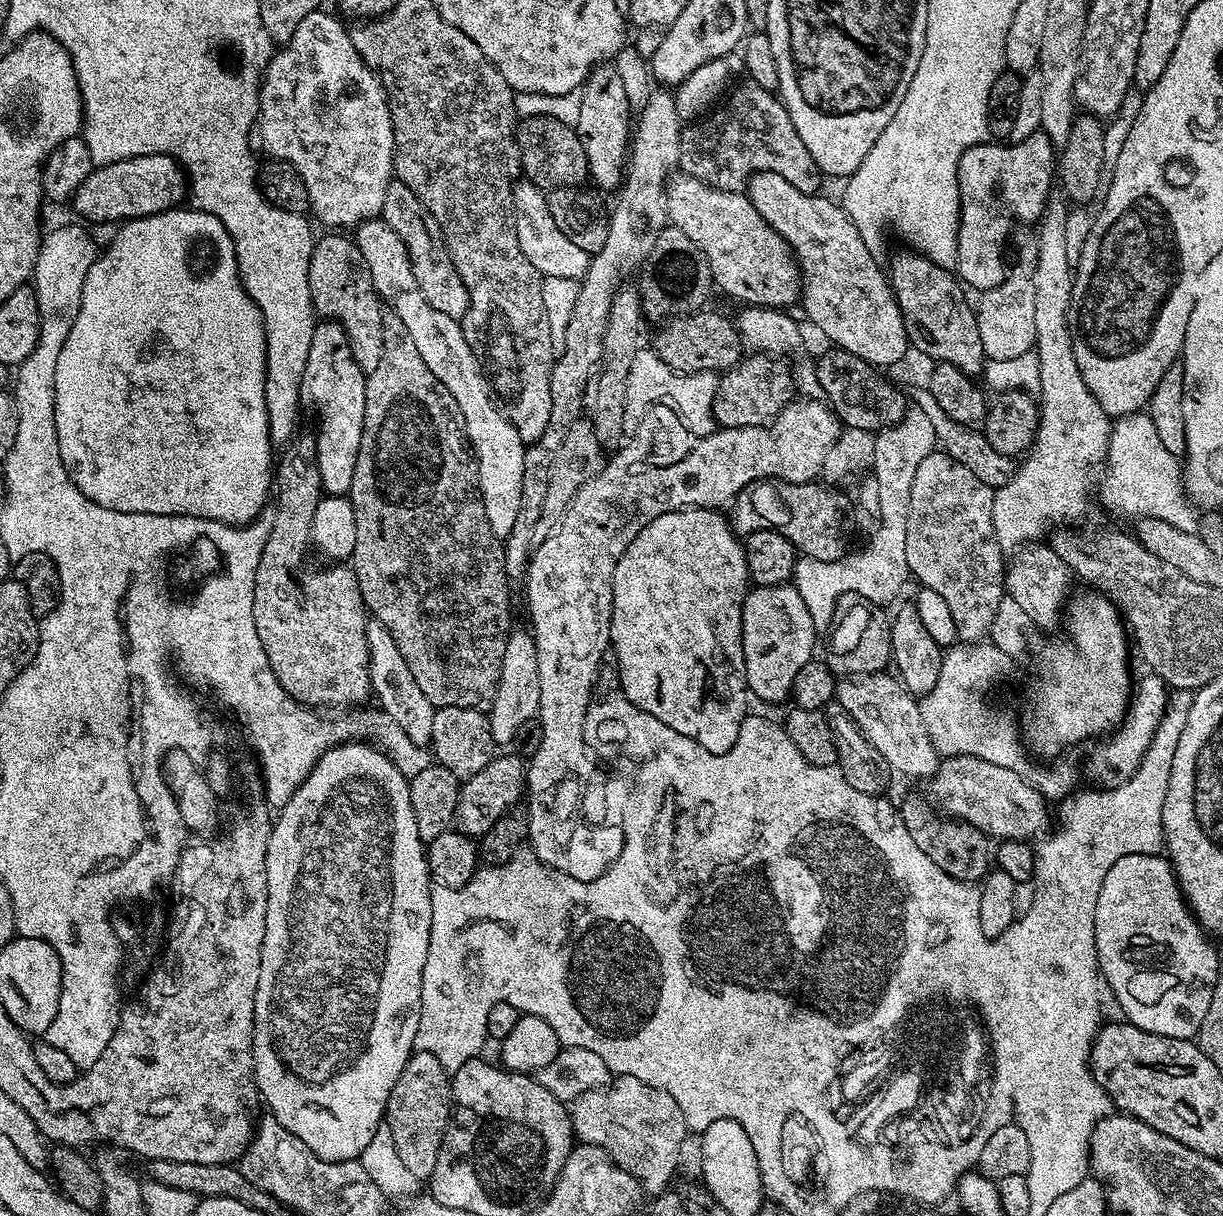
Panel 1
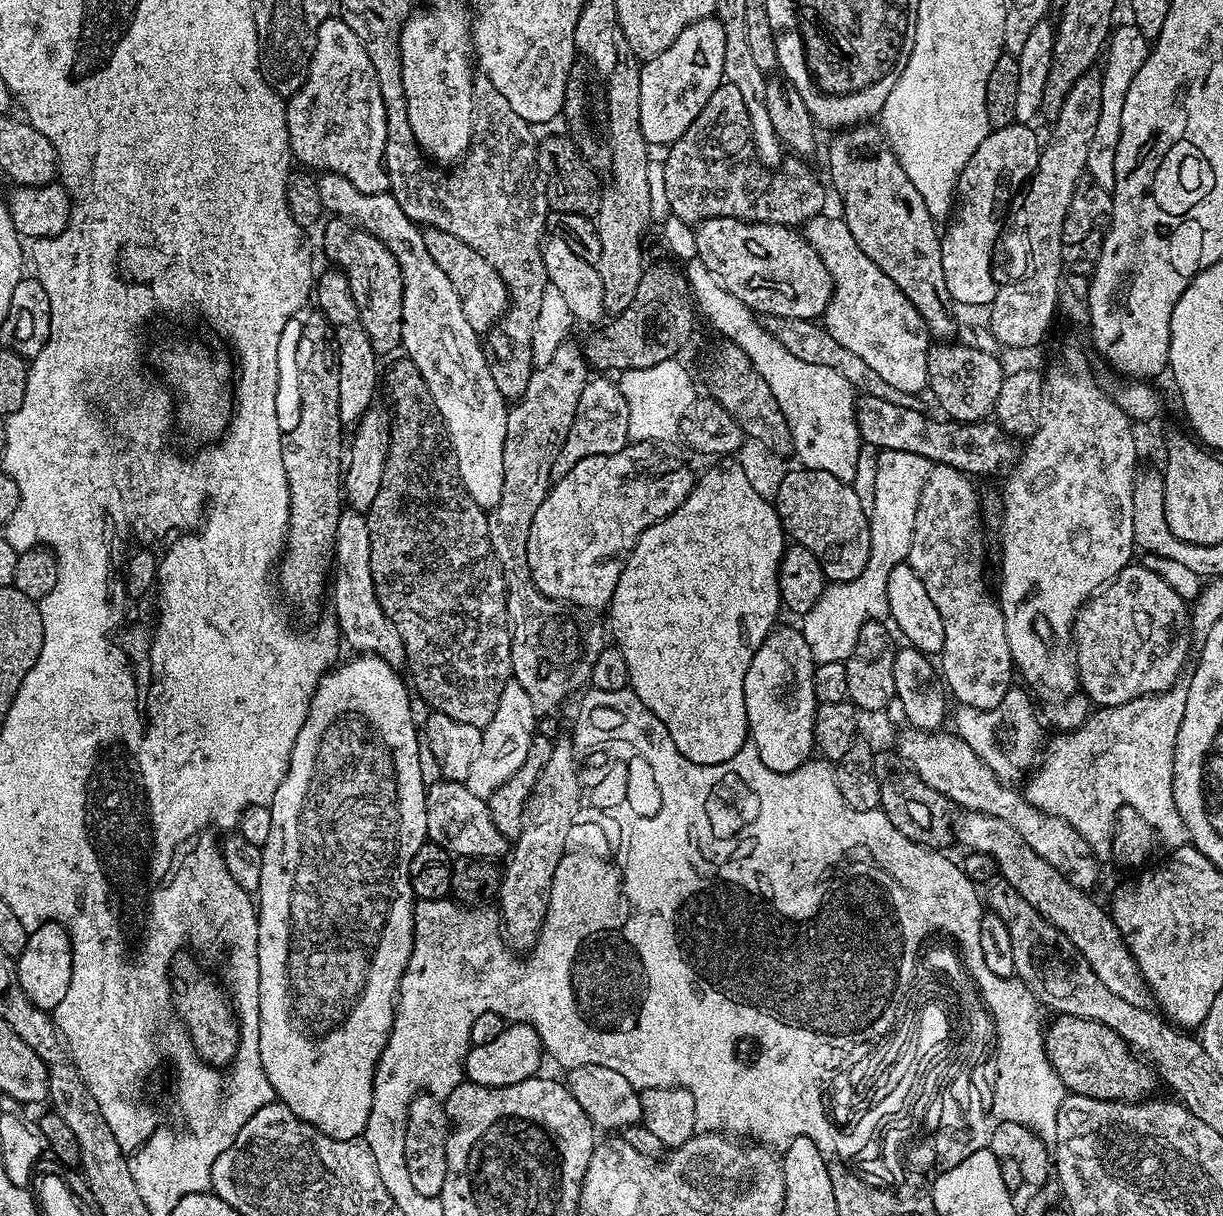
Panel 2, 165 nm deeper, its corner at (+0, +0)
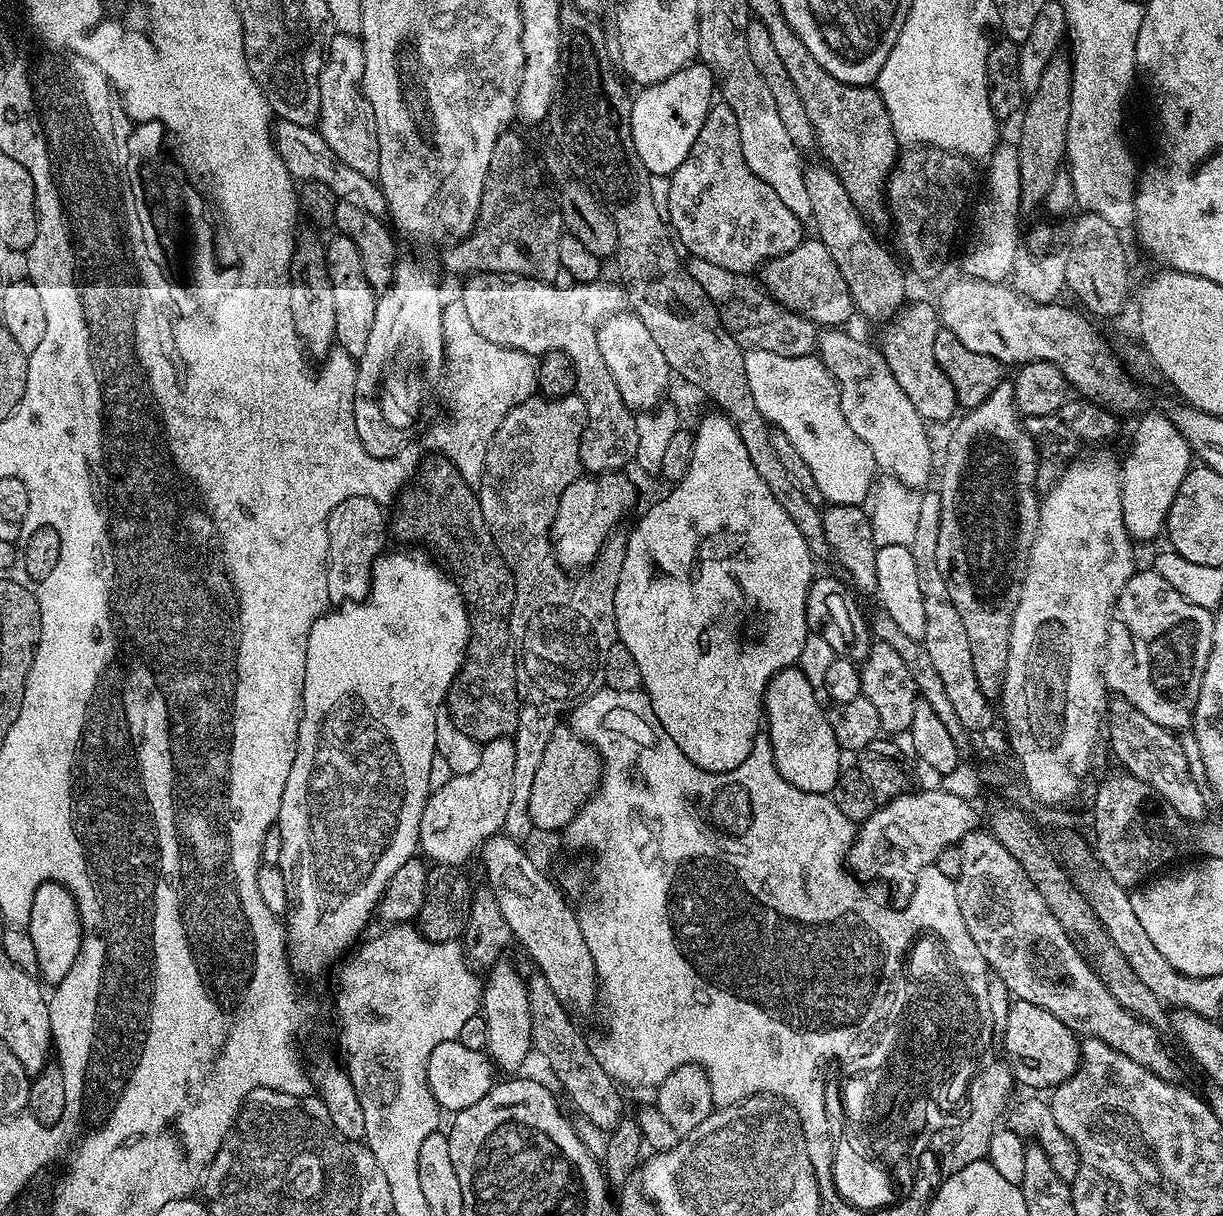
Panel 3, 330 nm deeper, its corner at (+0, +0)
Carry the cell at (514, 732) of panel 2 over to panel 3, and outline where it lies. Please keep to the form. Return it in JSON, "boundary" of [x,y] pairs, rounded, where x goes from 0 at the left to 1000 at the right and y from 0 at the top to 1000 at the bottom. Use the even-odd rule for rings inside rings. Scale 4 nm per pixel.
{"boundary":[[[401,609],[394,614],[394,627],[391,633],[368,640],[361,650],[351,654],[345,666],[343,700],[348,708],[353,711],[379,712],[390,703],[397,691],[411,682],[414,666],[417,666],[420,637],[420,613],[419,609]]]}

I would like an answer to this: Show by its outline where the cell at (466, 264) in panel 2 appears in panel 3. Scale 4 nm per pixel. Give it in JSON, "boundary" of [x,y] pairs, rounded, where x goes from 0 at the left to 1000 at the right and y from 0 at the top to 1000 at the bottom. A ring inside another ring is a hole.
{"boundary":[[[394,224],[386,225],[382,228],[383,230],[379,234],[379,239],[375,241],[375,245],[381,250],[381,259],[383,260],[388,271],[391,271],[391,275],[394,275],[394,278],[399,278],[402,281],[406,281],[407,285],[419,286],[420,288],[433,290],[437,294],[442,294],[446,289],[459,289],[466,294],[468,303],[471,308],[471,317],[469,320],[470,325],[476,327],[476,331],[479,334],[479,340],[481,346],[478,351],[478,356],[474,361],[474,383],[478,389],[490,390],[500,387],[510,387],[513,382],[516,382],[520,377],[522,370],[522,354],[520,353],[520,342],[513,336],[512,331],[509,331],[509,324],[505,324],[505,317],[502,317],[502,311],[499,308],[499,304],[496,304],[496,298],[492,298],[492,291],[489,289],[489,278],[487,277],[487,267],[494,263],[495,260],[500,260],[502,257],[508,256],[512,250],[512,241],[506,233],[494,234],[495,232],[488,232],[487,234],[472,234],[470,233],[466,238],[455,238],[451,232],[444,230],[436,230],[434,229],[416,229],[412,225],[404,224]]]}

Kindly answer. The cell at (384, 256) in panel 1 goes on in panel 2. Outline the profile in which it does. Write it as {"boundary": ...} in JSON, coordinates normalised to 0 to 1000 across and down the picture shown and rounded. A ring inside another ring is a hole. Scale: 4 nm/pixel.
{"boundary":[[[265,141],[258,152],[260,160],[263,160],[266,175],[274,176],[277,180],[298,188],[312,197],[319,209],[322,209],[329,222],[330,236],[327,279],[330,289],[334,289],[331,289],[333,295],[342,301],[355,327],[355,334],[363,346],[368,372],[381,406],[384,406],[392,418],[406,418],[410,410],[410,370],[414,367],[416,333],[407,317],[404,317],[393,277],[388,268],[381,265],[381,258],[378,258],[378,248],[374,245],[374,238],[371,238],[371,232],[368,232],[358,215],[352,212],[346,190],[334,179],[332,173],[325,169],[320,157],[299,160],[276,141]]]}

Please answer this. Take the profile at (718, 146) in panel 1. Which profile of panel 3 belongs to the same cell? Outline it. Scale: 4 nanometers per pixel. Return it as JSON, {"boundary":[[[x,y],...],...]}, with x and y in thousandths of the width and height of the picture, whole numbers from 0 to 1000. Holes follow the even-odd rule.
{"boundary":[[[594,85],[582,86],[560,132],[550,140],[545,150],[545,181],[563,211],[577,212],[590,222],[615,225],[629,214],[646,209],[659,196],[658,183],[610,137],[603,113],[603,97]]]}

